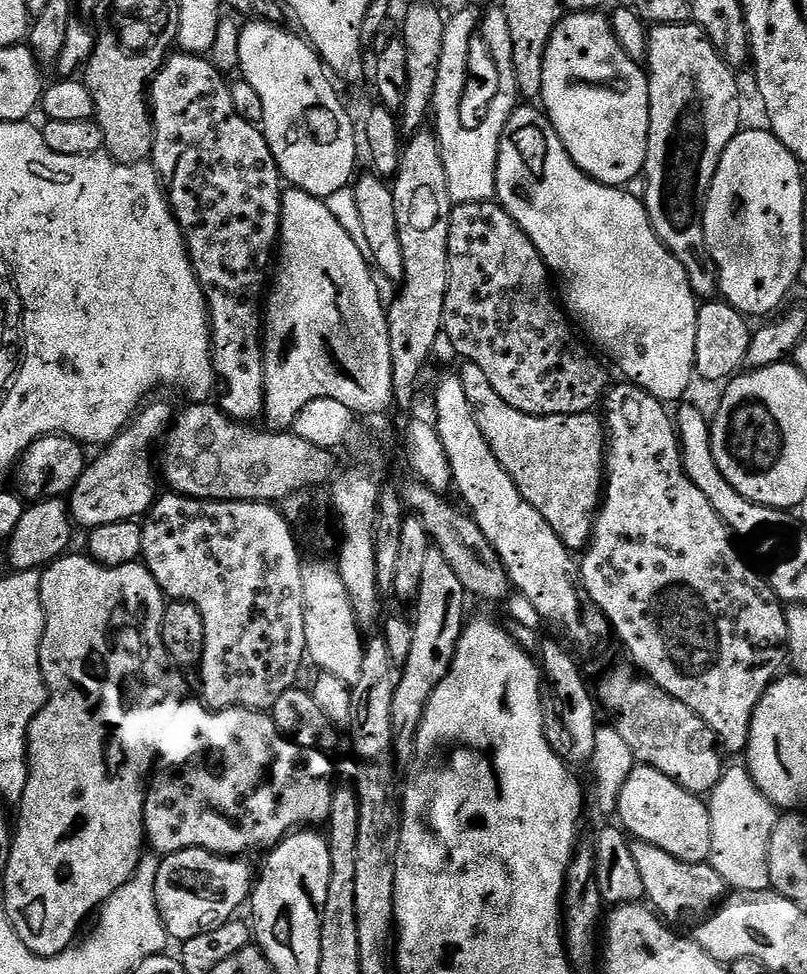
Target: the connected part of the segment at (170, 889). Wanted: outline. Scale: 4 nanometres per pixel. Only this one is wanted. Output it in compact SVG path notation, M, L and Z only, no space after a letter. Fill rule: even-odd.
M191 848L176 852L173 856L161 859L157 874L156 898L161 922L173 941L183 942L206 934L206 930L218 930L218 926L233 919L240 907L249 903L254 887L254 868L247 864L247 859L231 856L216 856L205 848Z

